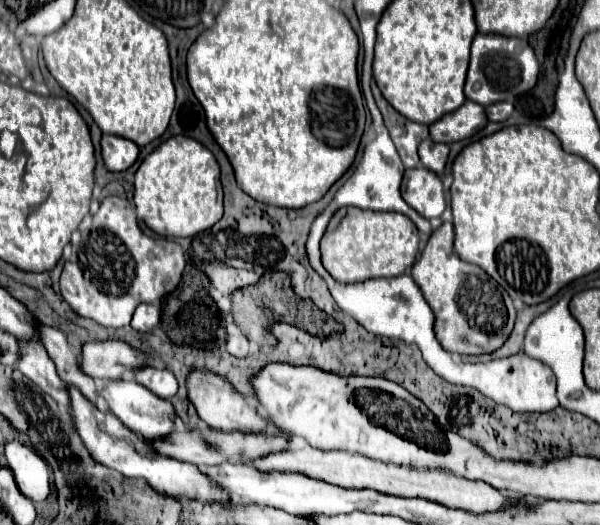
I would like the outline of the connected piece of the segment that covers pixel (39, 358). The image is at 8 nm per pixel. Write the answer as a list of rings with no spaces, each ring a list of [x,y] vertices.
[[[31,338],[31,342],[17,342],[19,344],[19,360],[17,370],[23,372],[31,382],[35,382],[43,392],[47,392],[63,410],[69,412],[69,394],[67,384],[61,382],[57,376],[55,364],[47,356],[43,344],[37,338]]]

